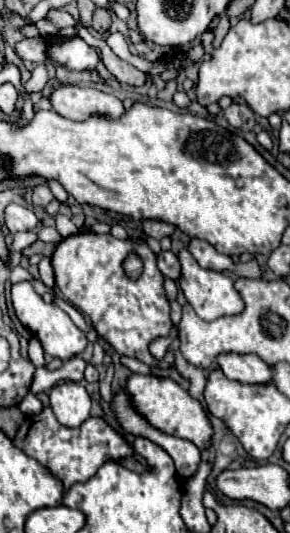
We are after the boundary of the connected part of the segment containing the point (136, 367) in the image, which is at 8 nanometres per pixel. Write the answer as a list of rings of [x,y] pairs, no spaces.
[[[121,357],[121,361],[123,361],[123,365],[127,365],[133,373],[139,373],[139,375],[155,375],[155,371],[151,369],[151,367],[147,367],[145,363],[141,363],[141,361],[137,361],[137,359],[129,359],[129,357]]]

